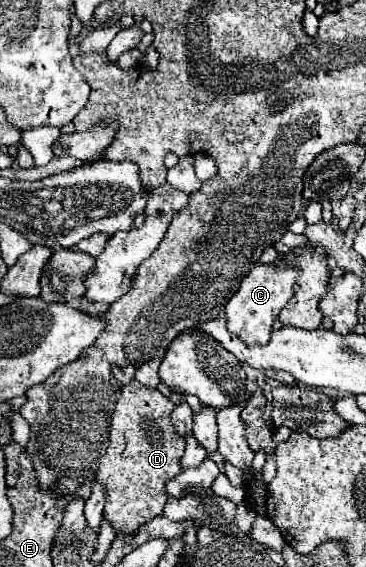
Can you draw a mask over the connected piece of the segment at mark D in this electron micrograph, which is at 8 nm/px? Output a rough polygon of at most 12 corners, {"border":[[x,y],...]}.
{"border":[[122,386],[96,474],[104,516],[160,516],[186,442],[174,402]]}

